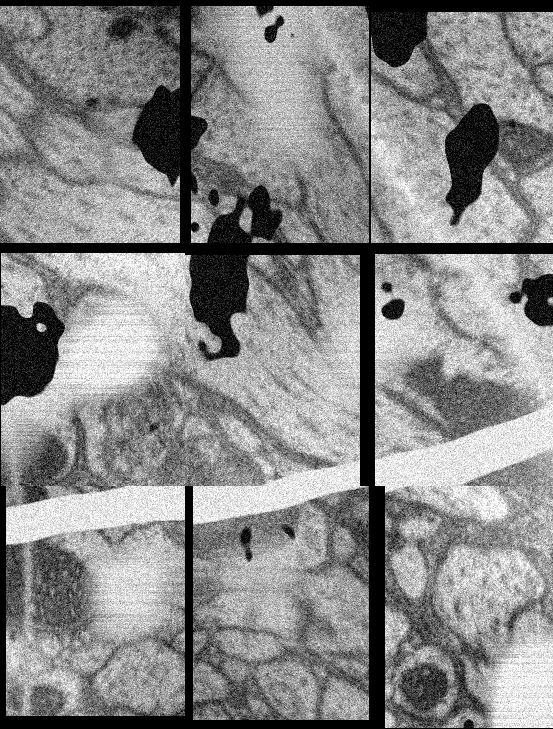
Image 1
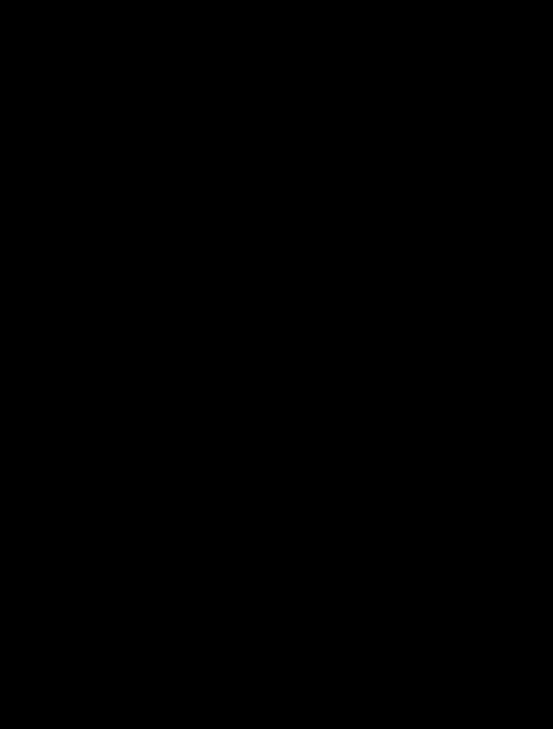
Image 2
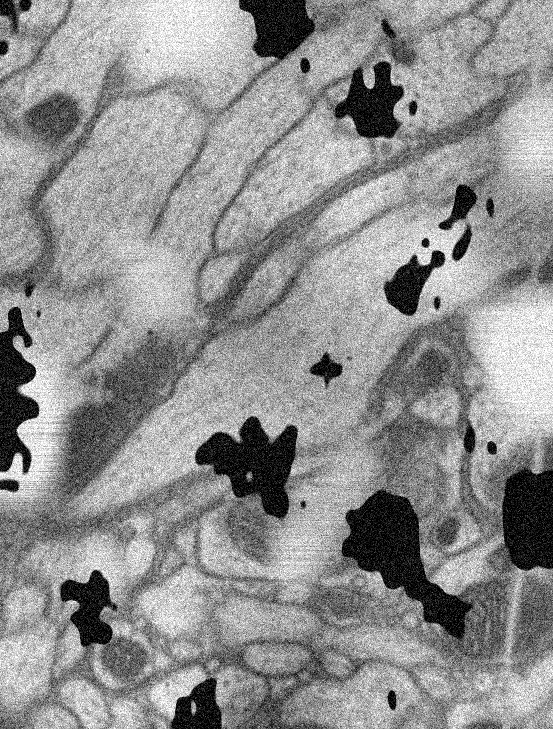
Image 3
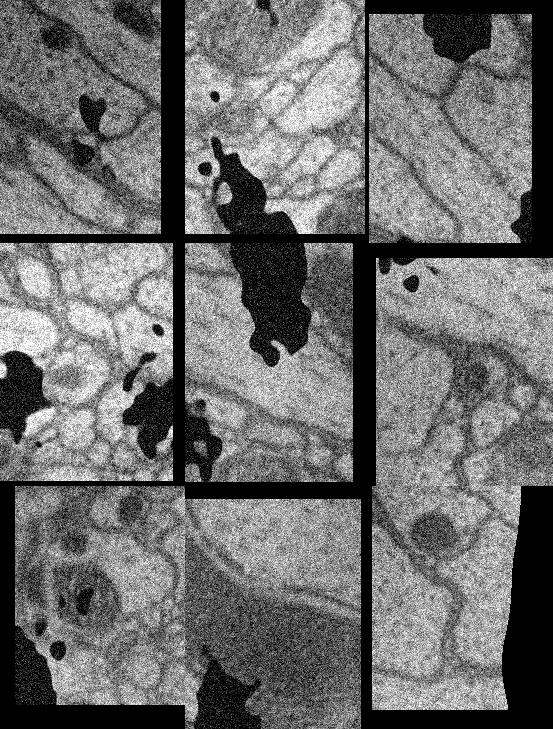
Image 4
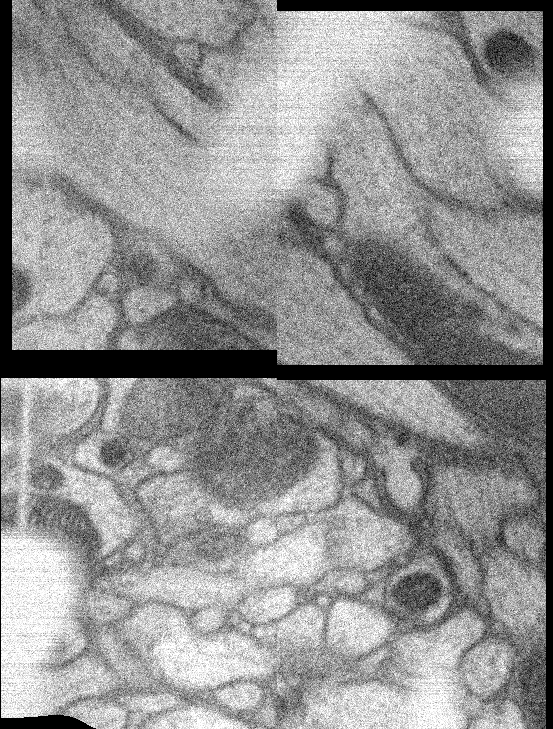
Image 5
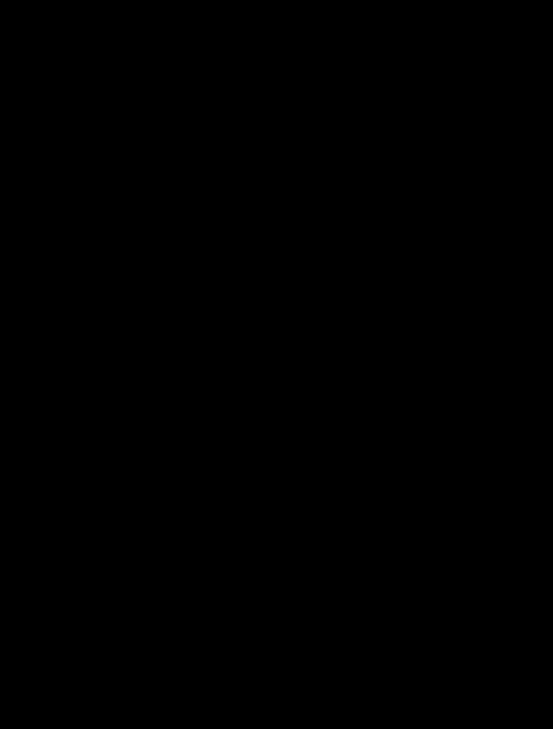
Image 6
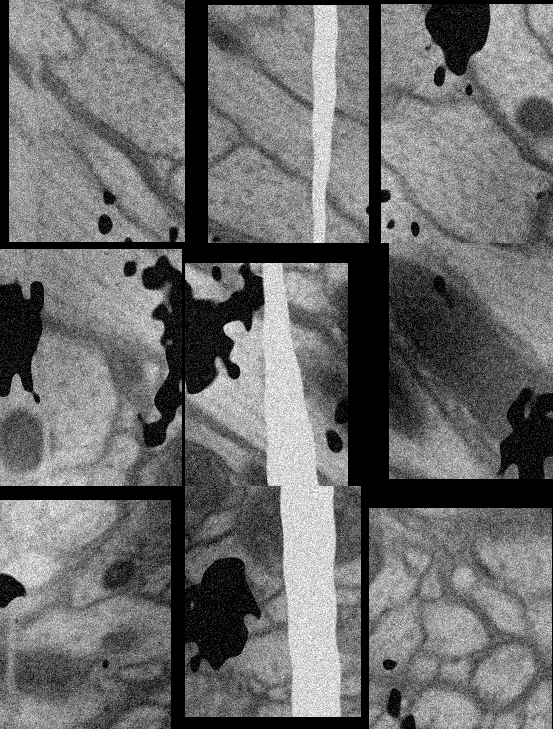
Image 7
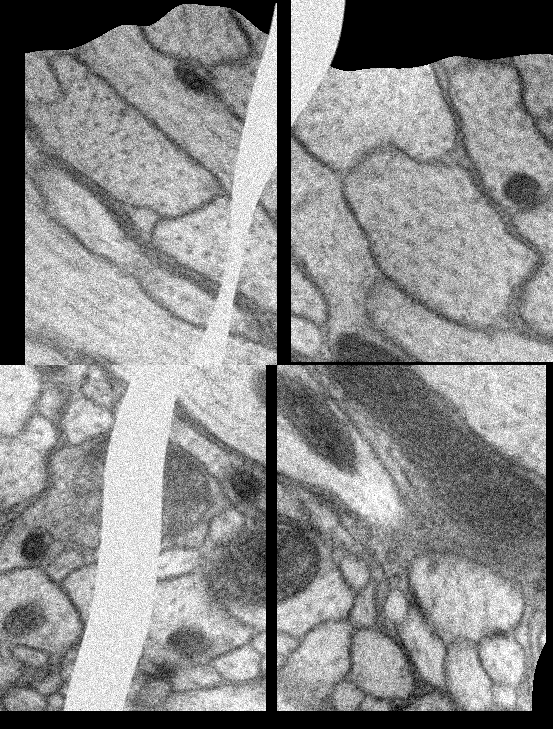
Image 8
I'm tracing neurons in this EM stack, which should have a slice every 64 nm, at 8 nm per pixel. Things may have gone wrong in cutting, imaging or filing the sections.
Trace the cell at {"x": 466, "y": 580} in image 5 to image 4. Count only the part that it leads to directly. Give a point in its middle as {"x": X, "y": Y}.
{"x": 87, "y": 319}

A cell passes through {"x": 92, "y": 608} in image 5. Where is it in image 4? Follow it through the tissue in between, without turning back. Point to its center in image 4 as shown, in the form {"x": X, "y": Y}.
{"x": 144, "y": 672}

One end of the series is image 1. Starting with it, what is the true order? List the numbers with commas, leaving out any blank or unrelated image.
1, 3, 5, 4, 7, 8

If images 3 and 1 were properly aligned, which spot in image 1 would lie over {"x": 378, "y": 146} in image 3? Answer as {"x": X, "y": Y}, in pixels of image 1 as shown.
{"x": 131, "y": 117}

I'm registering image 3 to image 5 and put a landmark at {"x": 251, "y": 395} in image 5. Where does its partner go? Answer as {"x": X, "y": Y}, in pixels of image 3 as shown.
{"x": 326, "y": 483}

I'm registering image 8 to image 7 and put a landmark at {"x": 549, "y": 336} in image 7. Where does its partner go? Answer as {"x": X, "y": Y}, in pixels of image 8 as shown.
{"x": 486, "y": 403}

